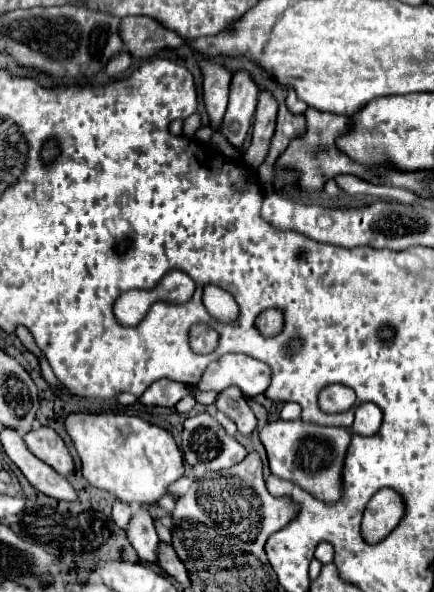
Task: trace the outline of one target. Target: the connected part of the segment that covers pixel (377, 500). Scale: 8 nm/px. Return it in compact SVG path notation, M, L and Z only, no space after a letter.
M392 489L378 491L366 505L364 519L362 519L362 533L364 539L376 543L384 539L404 517L404 501Z

